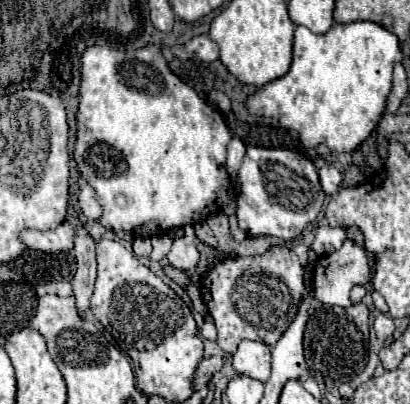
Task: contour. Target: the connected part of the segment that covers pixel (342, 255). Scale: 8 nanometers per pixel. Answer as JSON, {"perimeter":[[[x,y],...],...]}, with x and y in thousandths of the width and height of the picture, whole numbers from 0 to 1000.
{"perimeter":[[[841,594],[832,619],[812,624],[812,634],[793,634],[778,639],[773,658],[768,658],[768,738],[788,752],[807,752],[807,757],[837,757],[846,762],[856,752],[851,743],[851,723],[861,708],[880,703],[900,703],[905,698],[905,678],[910,678],[910,644],[905,634],[890,624],[890,614],[866,609],[856,594]]]}

